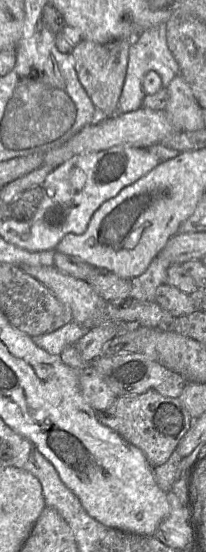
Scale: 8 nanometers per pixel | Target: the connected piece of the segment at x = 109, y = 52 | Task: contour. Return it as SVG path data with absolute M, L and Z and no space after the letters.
M119 38L108 43L82 40L73 48L72 54L75 58L78 78L95 108L100 115L105 117L112 117L119 110L130 45L131 40L129 38Z

